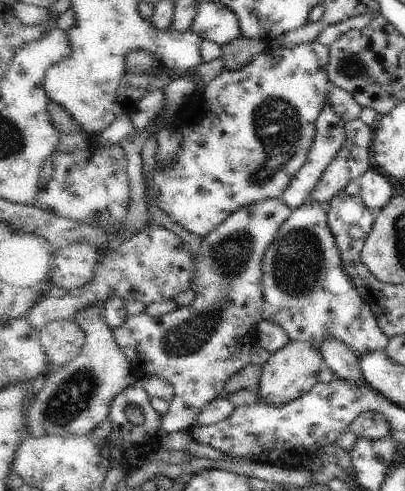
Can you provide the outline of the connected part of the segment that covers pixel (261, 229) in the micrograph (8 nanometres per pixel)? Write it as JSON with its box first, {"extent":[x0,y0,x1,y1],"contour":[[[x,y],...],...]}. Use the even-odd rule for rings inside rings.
{"extent":[113,198,292,433],"contour":[[[283,198],[265,199],[253,205],[239,208],[220,226],[206,235],[197,250],[196,277],[192,283],[195,299],[189,306],[179,306],[167,315],[156,317],[147,312],[129,315],[123,327],[113,330],[115,341],[123,349],[125,357],[132,363],[132,372],[142,378],[147,374],[159,375],[175,386],[175,397],[169,413],[163,418],[162,428],[167,433],[193,431],[199,415],[213,404],[222,392],[226,381],[251,364],[249,351],[258,346],[257,327],[263,321],[263,281],[265,267],[263,259],[273,245],[281,226],[291,217],[292,209],[285,205]]]}

